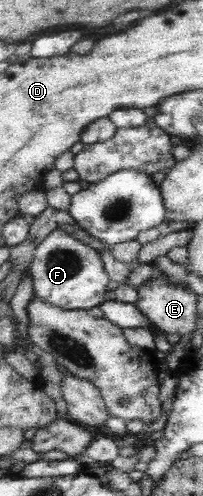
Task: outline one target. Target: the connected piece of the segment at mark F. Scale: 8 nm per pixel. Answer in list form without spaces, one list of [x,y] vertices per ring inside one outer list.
[[[55,229],[35,249],[29,267],[34,293],[39,301],[54,307],[72,310],[85,310],[102,305],[107,294],[110,279],[105,271],[99,250],[73,238],[63,230]]]

